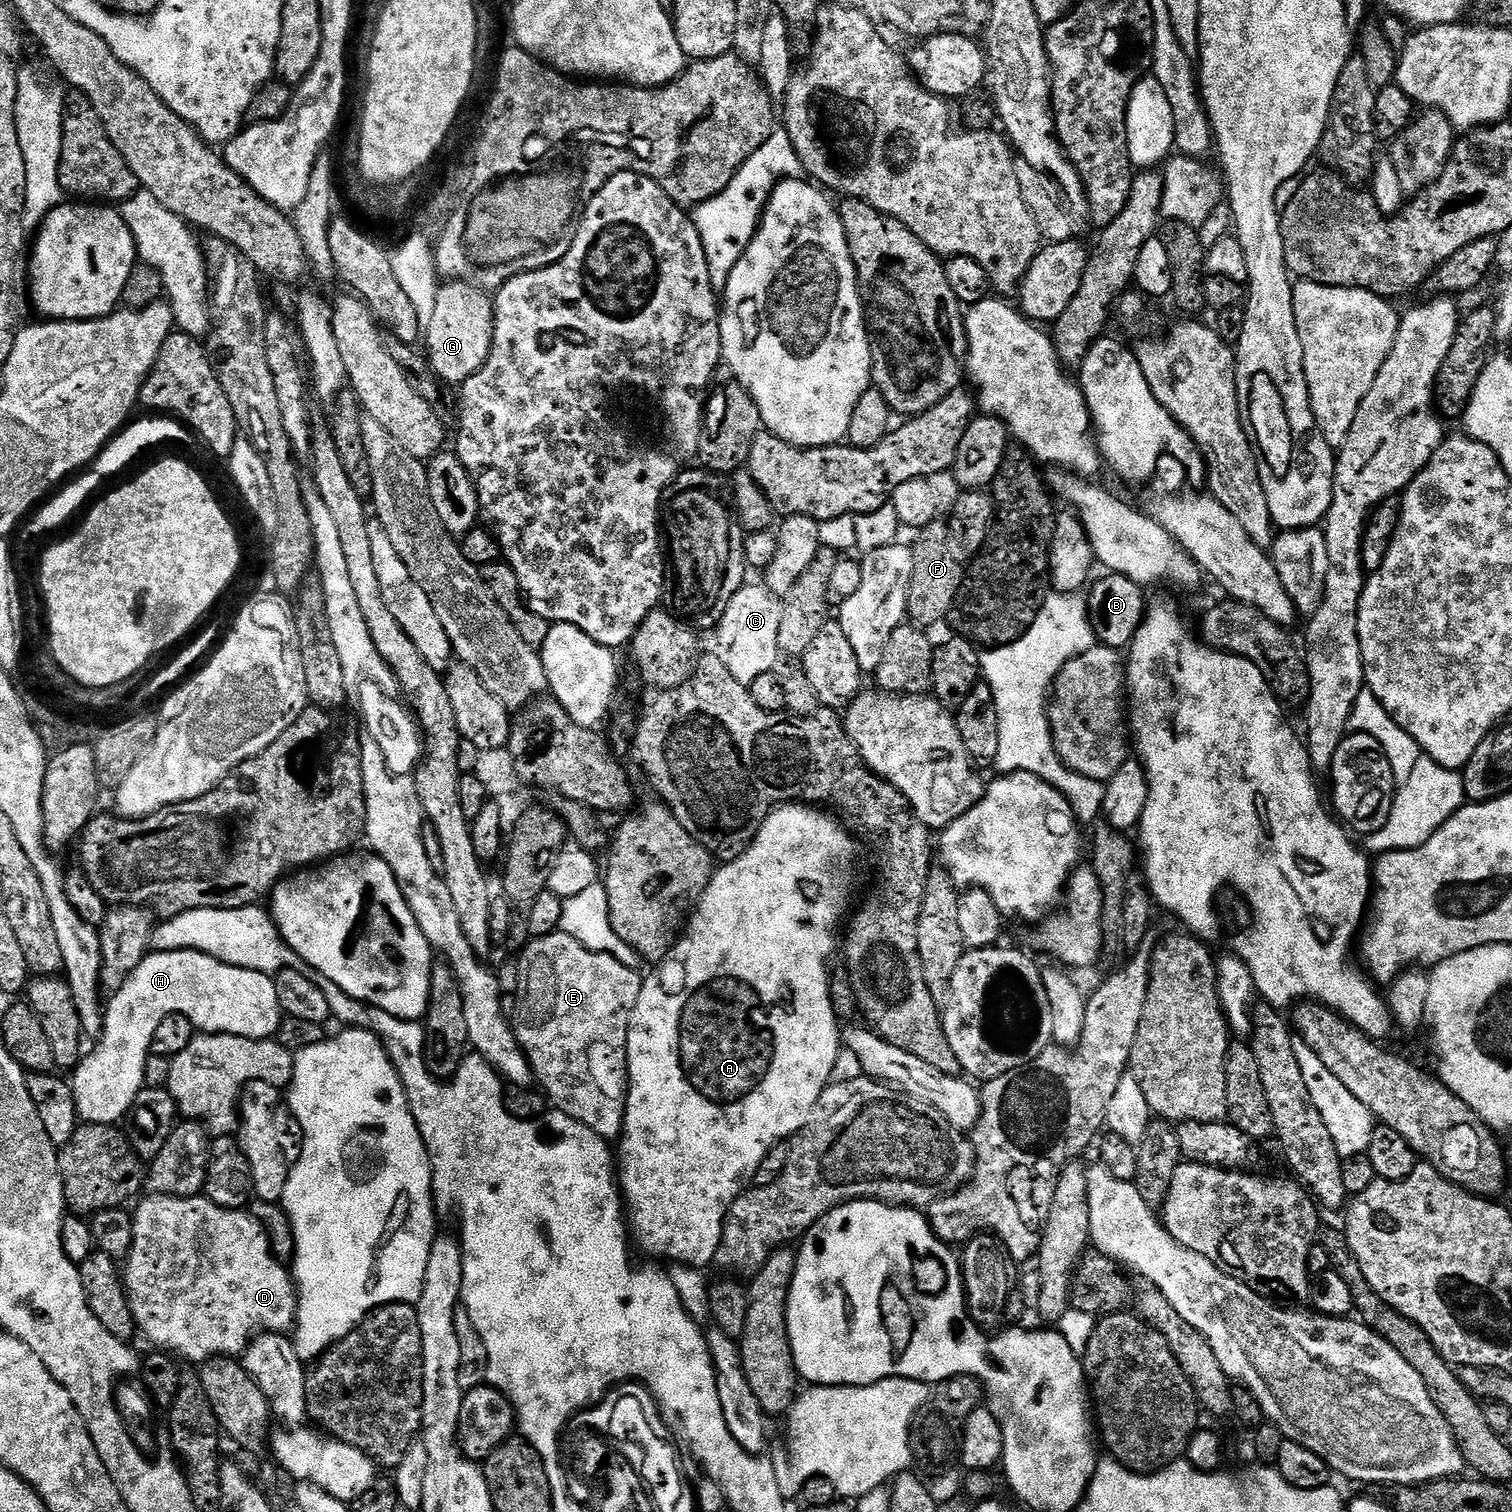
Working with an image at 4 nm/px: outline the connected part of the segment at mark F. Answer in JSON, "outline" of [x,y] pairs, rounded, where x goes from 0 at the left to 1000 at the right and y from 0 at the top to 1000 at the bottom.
{"outline":[[[620,343],[605,353],[606,360],[603,360],[604,377],[601,388],[600,407],[606,414],[614,414],[626,411],[627,405],[632,398],[639,380],[639,366],[630,354],[630,350]]]}

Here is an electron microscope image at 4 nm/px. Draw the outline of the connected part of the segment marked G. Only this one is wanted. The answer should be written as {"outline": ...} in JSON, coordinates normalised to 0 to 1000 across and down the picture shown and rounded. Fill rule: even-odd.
{"outline":[[[302,184],[292,187],[289,192],[287,210],[282,224],[283,238],[286,243],[294,251],[301,255],[306,255],[323,238],[325,231],[327,218],[327,198],[315,188]]]}

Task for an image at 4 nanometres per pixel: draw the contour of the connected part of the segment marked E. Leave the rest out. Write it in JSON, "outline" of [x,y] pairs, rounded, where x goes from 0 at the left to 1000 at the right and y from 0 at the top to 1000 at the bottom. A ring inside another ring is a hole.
{"outline":[[[370,615],[364,616],[363,619],[355,619],[351,624],[352,625],[347,630],[347,635],[345,634],[344,653],[341,659],[342,665],[340,670],[341,688],[343,689],[344,694],[348,697],[354,716],[358,717],[356,719],[358,720],[359,724],[370,735],[374,735],[374,737],[382,742],[385,742],[385,745],[390,745],[390,747],[393,747],[393,750],[396,750],[399,754],[409,755],[410,750],[413,747],[413,732],[415,728],[415,671],[422,663],[425,650],[424,644],[421,641],[415,640],[413,638],[409,636],[409,634],[406,634],[403,631],[392,630],[390,627],[386,627],[385,623],[377,620],[377,618]]]}

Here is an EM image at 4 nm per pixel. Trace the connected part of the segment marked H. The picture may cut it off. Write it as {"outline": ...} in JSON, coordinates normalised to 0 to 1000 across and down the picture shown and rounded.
{"outline":[[[126,628],[101,629],[73,658],[74,662],[70,664],[69,685],[46,712],[52,740],[60,743],[79,744],[79,740],[87,736],[93,720],[96,719],[97,702],[102,681],[107,673],[117,669],[126,673],[128,681],[136,683],[179,688],[183,685],[187,673],[183,649],[178,644],[152,639]]]}

